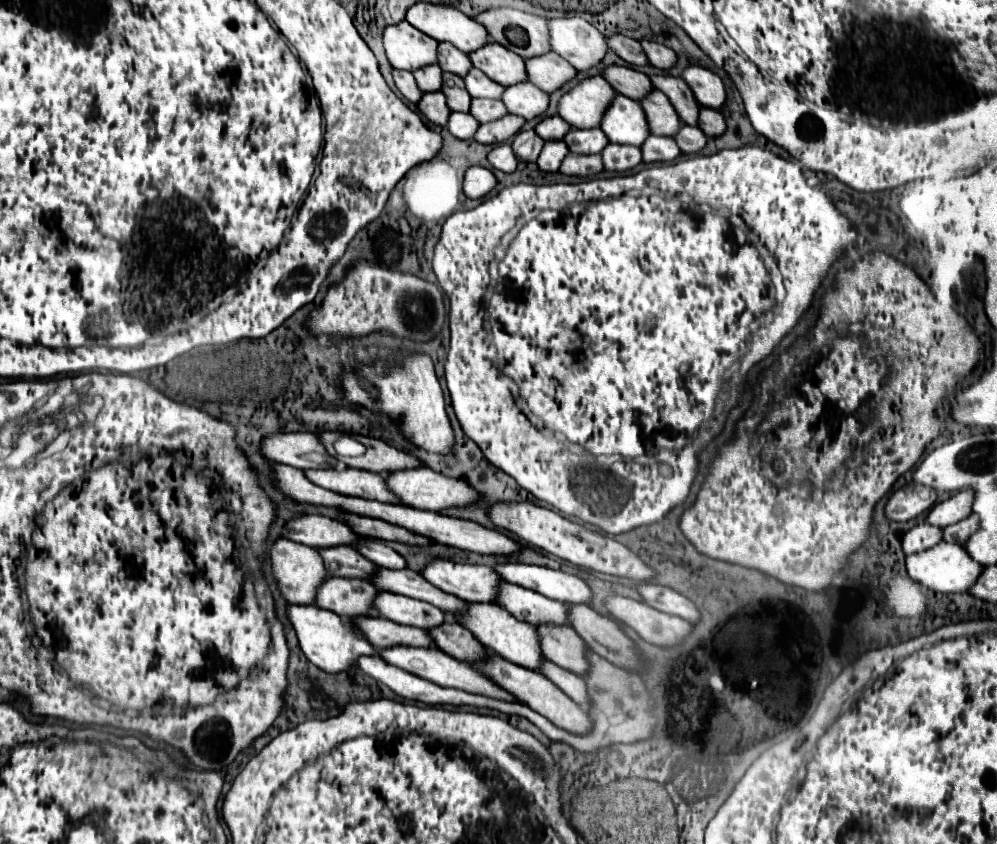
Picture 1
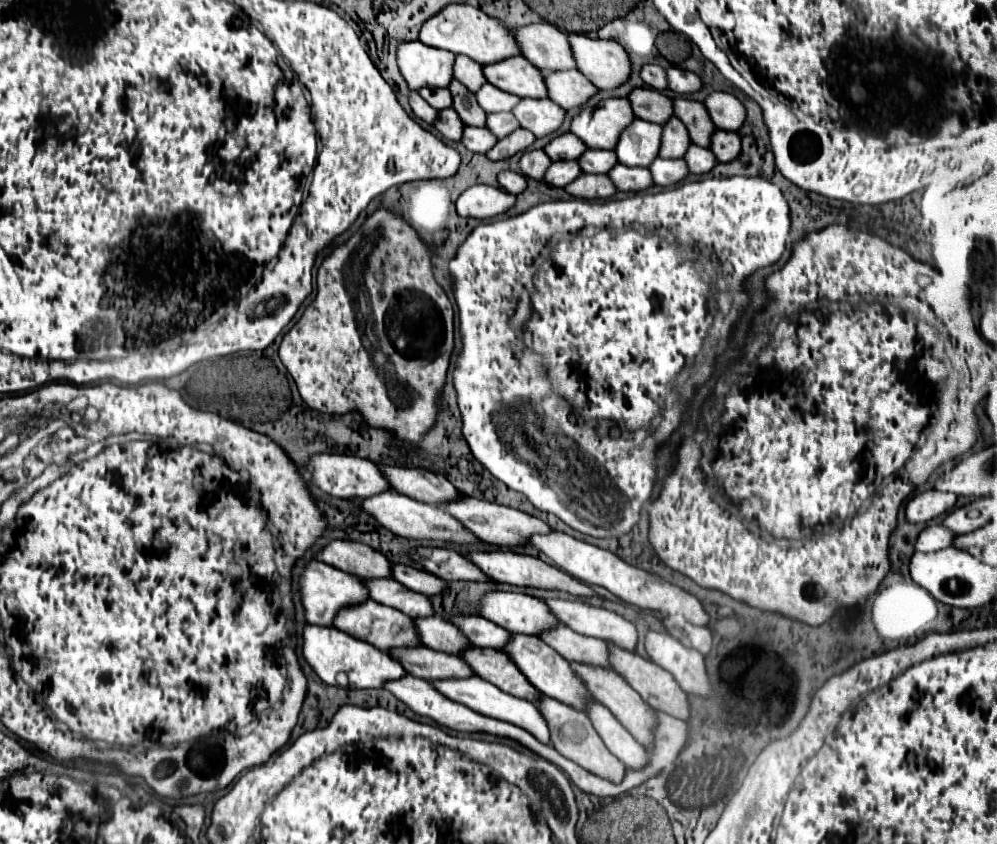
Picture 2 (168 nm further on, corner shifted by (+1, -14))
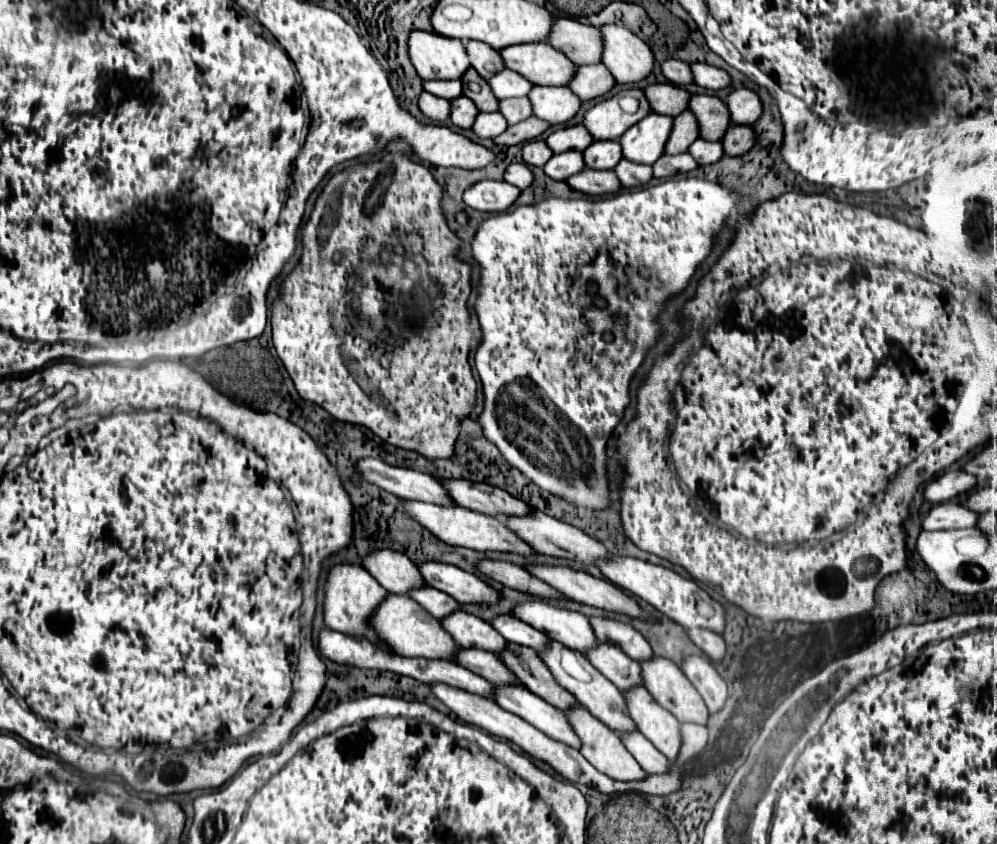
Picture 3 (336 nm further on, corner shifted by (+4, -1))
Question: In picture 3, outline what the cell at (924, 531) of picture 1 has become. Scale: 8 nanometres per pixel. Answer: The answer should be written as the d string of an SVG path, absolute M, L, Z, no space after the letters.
M956 501L940 503L930 509L930 513L922 521L924 531L940 531L940 529L964 529L974 527L980 515L974 511L968 511Z

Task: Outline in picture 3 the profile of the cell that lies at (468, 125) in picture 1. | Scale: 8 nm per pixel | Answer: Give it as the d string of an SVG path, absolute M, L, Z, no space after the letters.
M496 111L496 113L478 113L472 131L480 137L480 139L494 139L500 133L506 131L506 119Z

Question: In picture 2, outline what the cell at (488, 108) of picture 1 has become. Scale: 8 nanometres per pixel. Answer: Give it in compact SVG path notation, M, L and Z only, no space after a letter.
M497 112L497 114L489 114L487 116L487 128L497 136L497 138L505 138L509 136L513 130L519 128L517 118L513 116L513 112Z

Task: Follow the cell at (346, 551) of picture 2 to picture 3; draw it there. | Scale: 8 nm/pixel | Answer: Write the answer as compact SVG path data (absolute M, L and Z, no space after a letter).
M372 549L362 557L360 565L388 591L406 595L410 589L424 585L418 567L400 551L394 549Z

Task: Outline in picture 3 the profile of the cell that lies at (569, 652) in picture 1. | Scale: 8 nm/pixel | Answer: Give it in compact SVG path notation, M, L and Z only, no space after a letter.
M636 685L622 693L628 713L636 723L636 729L668 759L676 759L680 749L680 721L666 709L662 709L652 695L642 687Z

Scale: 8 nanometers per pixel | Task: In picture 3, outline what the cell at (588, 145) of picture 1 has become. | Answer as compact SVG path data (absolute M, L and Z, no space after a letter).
M592 141L584 151L584 163L592 169L614 169L622 159L622 149L618 141Z

